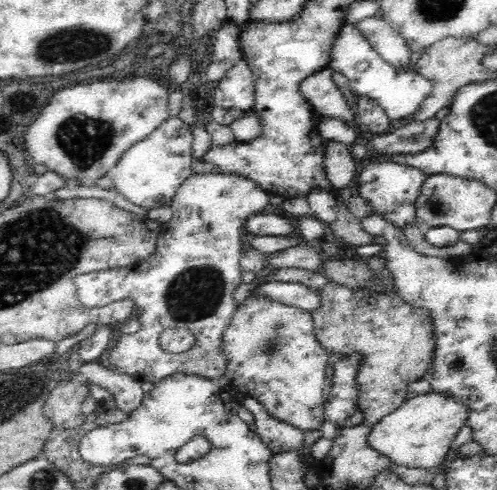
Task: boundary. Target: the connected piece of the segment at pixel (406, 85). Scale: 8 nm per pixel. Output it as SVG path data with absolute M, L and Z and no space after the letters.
M346 23L340 36L334 40L330 69L348 77L347 86L360 96L372 98L380 108L384 108L390 120L402 120L418 110L418 106L432 94L432 81L407 68L398 68L382 59L372 43L360 33L358 25Z

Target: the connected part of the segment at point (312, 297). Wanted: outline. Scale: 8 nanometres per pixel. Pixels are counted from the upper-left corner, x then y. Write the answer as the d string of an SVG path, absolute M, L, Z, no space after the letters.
M266 282L257 287L258 291L270 295L276 301L312 312L322 306L318 290L293 282Z

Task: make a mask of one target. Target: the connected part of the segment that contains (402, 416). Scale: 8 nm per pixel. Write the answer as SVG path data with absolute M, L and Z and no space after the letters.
M430 388L430 392L410 397L373 427L367 444L386 454L393 463L409 468L434 468L440 466L450 449L455 447L453 440L467 426L470 416L471 408L465 402Z

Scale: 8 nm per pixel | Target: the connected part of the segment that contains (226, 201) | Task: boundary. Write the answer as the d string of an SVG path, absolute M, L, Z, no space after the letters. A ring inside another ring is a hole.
M192 173L171 201L172 218L155 225L159 238L156 250L140 264L130 267L98 272L88 272L76 276L76 286L80 302L87 307L103 307L124 298L136 301L136 316L142 323L142 330L131 335L120 335L111 346L109 361L112 370L126 374L138 383L162 383L176 371L184 369L192 375L216 380L226 375L228 360L224 359L224 330L234 318L237 303L234 300L236 287L242 282L240 257L243 252L242 235L246 217L264 212L270 204L268 193L260 185L246 176L228 173ZM167 328L185 328L193 336L188 350L177 353L161 353L159 338Z

